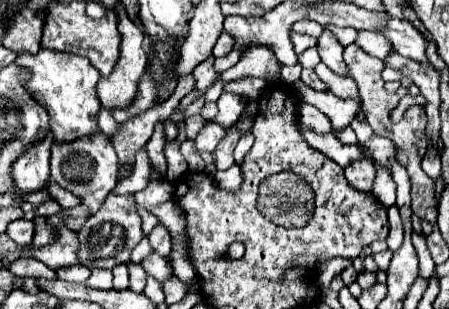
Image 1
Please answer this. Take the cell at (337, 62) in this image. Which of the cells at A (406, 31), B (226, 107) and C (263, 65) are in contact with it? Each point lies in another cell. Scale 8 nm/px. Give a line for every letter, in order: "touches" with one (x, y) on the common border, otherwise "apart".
A: apart
B: apart
C: apart

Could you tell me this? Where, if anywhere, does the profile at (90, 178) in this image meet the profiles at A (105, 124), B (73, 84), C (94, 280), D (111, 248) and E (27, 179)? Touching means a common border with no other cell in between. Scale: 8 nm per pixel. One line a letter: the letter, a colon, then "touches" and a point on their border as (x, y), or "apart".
A: touches (106, 135)
B: touches (76, 138)
C: apart
D: touches (102, 204)
E: touches (49, 162)

